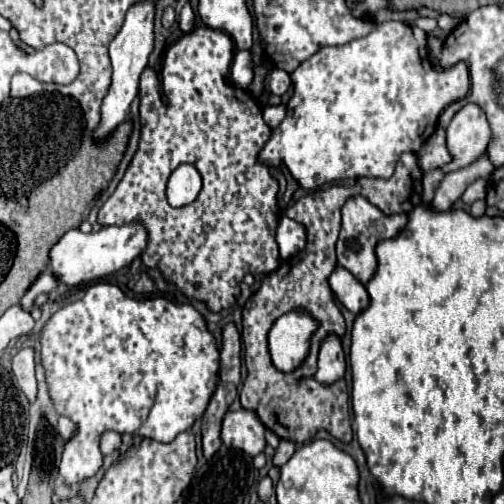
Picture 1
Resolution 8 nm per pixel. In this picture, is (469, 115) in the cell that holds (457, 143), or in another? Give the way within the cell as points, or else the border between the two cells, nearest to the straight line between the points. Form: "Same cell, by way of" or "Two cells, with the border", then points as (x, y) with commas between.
Same cell, by way of (466, 129)

